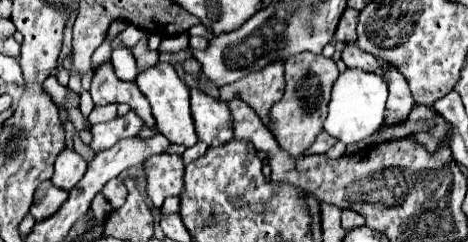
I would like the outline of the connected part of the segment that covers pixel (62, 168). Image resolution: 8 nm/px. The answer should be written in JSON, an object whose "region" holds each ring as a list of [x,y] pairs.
{"region":[[[64,149],[54,163],[54,175],[52,175],[52,183],[64,191],[70,191],[86,173],[86,161],[72,149]]]}

